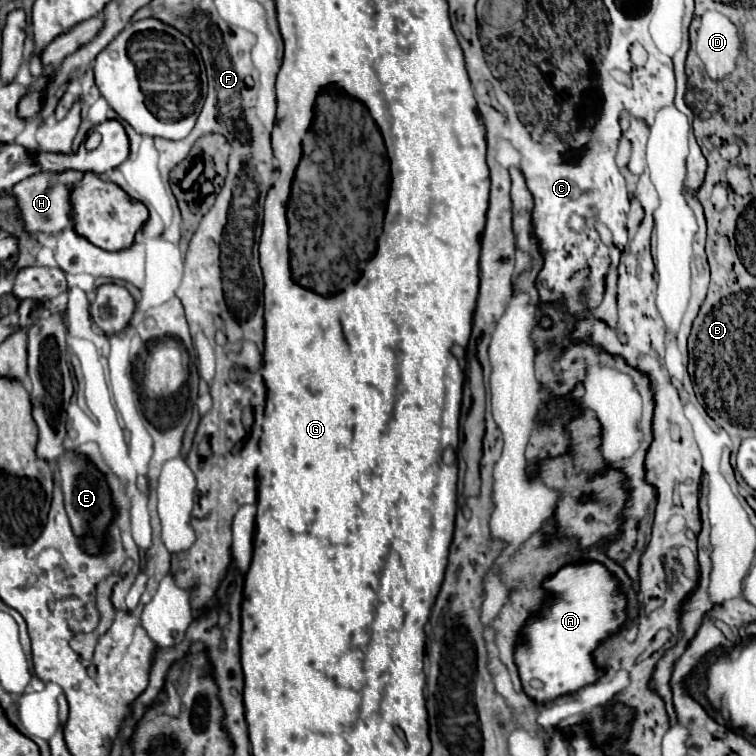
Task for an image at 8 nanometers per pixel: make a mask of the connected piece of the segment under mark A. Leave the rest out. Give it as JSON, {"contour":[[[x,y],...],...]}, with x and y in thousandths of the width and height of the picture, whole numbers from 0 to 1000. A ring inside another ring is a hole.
{"contour":[[[794,745],[746,750],[722,771],[735,790],[714,819],[701,819],[690,835],[696,853],[683,858],[683,880],[698,922],[720,930],[790,901],[792,892],[783,882],[780,864],[828,819],[828,795],[815,776],[817,769]]]}

